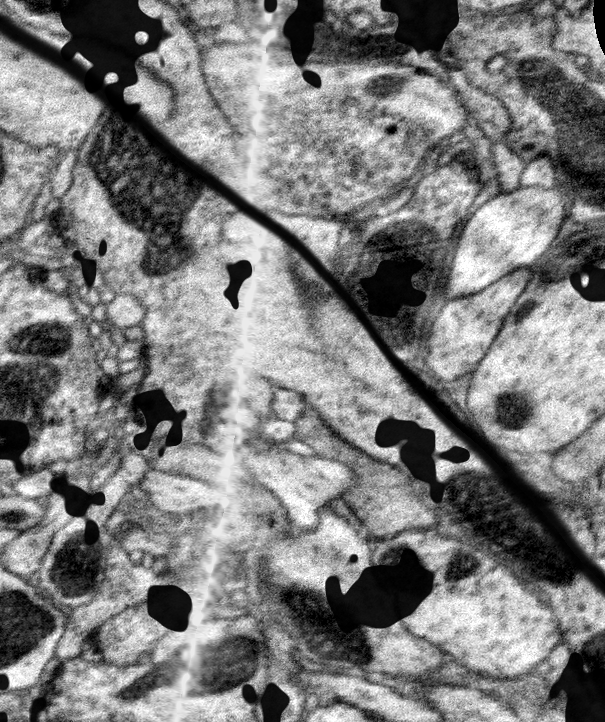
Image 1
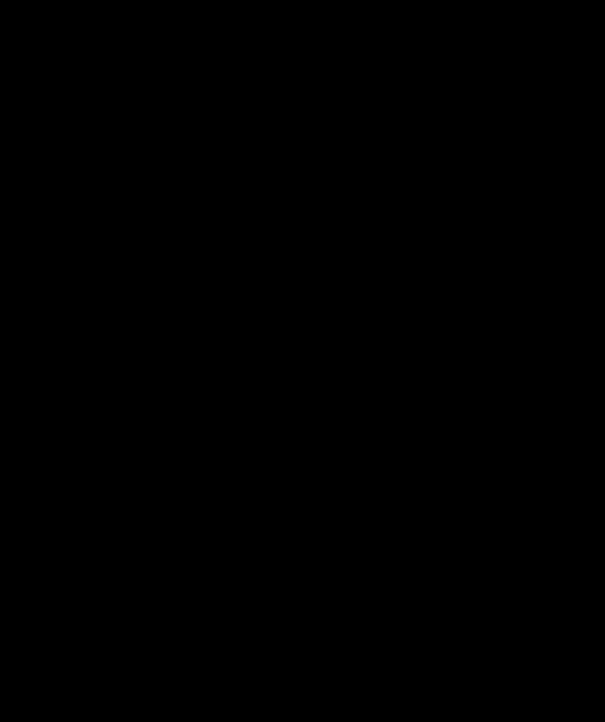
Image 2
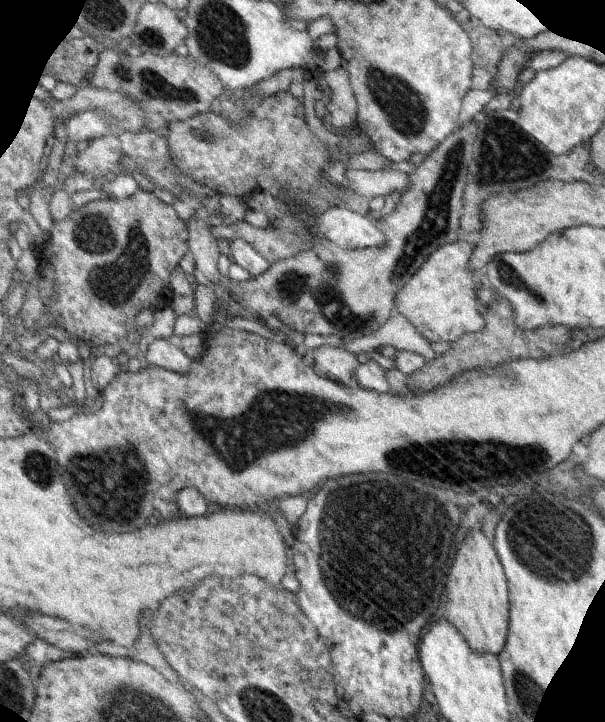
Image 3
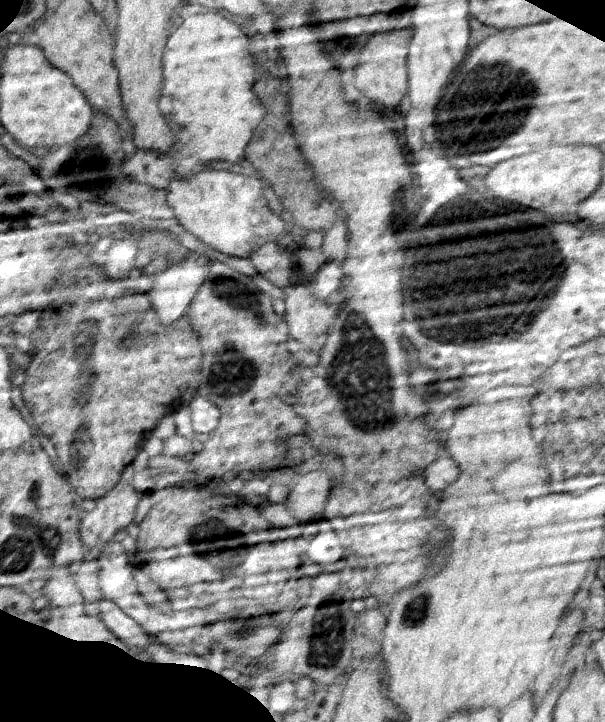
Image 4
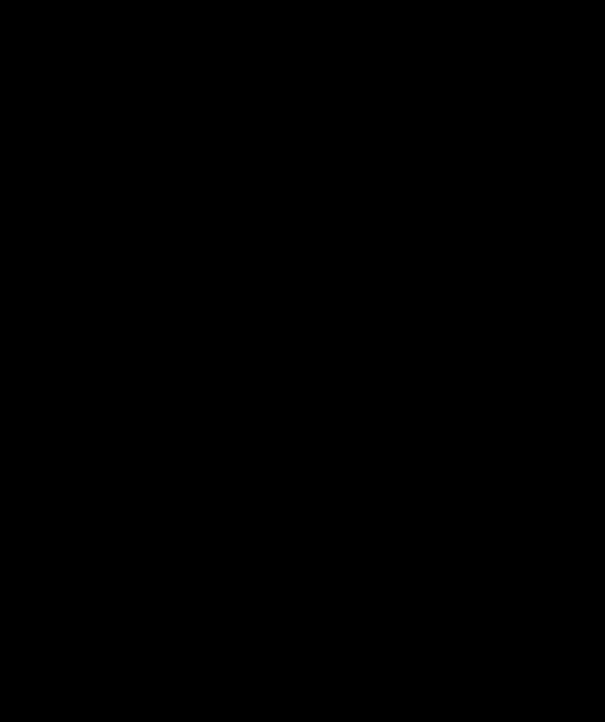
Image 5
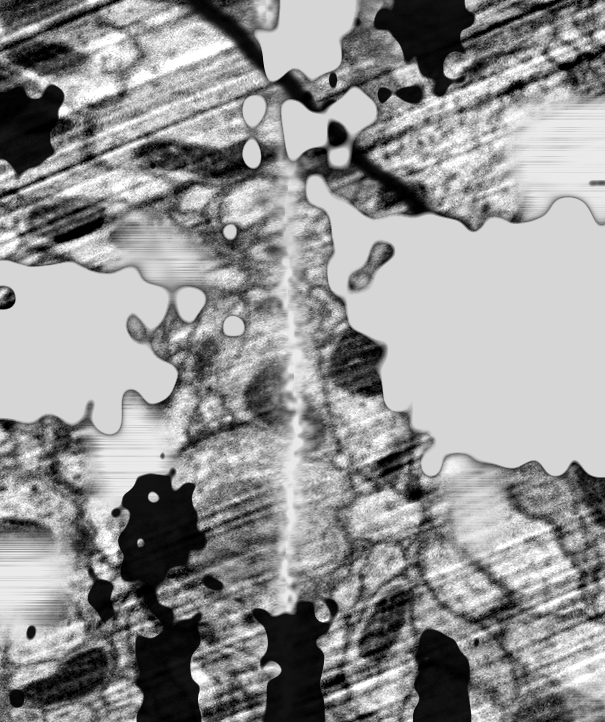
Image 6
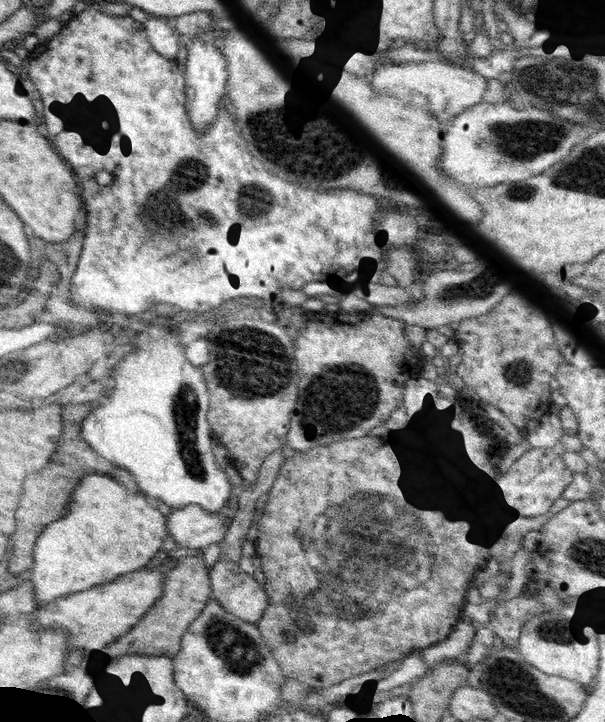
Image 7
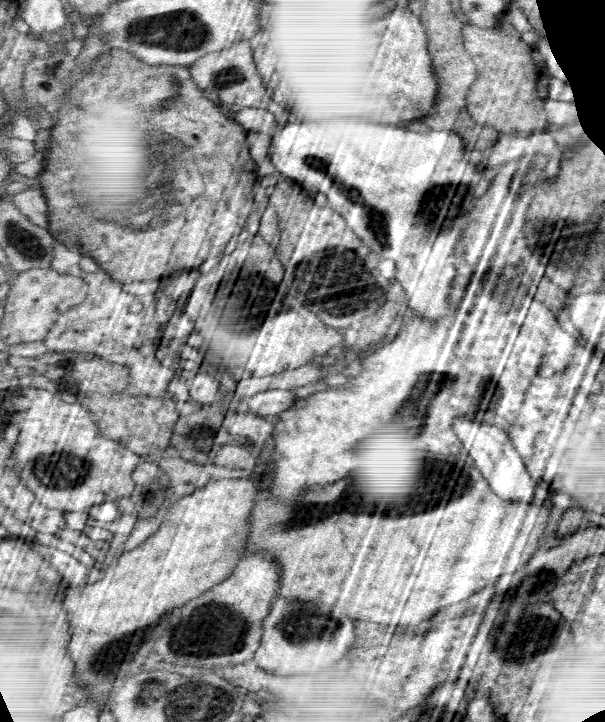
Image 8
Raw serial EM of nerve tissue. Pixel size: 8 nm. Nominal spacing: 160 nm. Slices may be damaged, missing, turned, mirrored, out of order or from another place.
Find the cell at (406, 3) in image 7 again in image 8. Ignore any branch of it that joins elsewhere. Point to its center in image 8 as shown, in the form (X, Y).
(522, 655)

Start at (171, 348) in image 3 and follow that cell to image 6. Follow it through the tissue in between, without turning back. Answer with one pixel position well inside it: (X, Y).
(232, 278)

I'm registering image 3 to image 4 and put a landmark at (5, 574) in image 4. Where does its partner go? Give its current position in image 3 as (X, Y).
(103, 59)

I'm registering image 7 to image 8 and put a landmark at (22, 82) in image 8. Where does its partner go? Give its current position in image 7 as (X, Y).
(417, 695)

